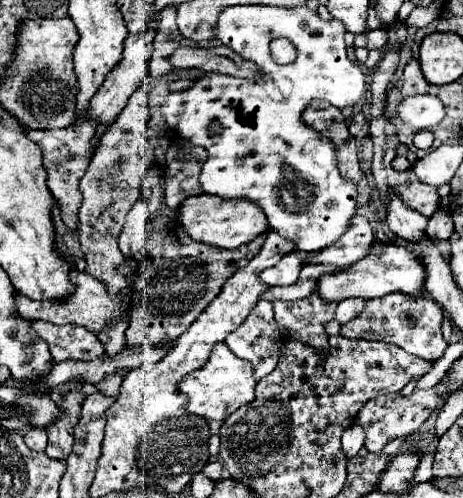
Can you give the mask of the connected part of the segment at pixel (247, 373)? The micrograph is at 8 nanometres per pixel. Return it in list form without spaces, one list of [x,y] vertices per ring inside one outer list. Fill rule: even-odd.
[[[217,343],[211,351],[209,361],[201,369],[185,375],[179,383],[179,391],[189,399],[187,411],[205,419],[227,419],[233,413],[233,409],[255,399],[253,391],[257,381],[253,379],[251,369],[253,367],[249,367],[247,361],[233,355],[225,343]]]

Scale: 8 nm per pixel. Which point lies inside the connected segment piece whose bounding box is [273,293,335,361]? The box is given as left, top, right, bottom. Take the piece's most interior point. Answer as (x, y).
(304, 320)

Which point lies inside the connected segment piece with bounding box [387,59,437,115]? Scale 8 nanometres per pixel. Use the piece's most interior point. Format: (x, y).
(411, 82)

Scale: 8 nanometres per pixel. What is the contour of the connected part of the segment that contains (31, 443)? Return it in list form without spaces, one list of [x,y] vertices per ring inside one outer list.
[[[33,427],[25,433],[23,439],[25,439],[25,445],[33,451],[45,451],[45,447],[47,447],[47,431],[41,431],[41,429]]]

